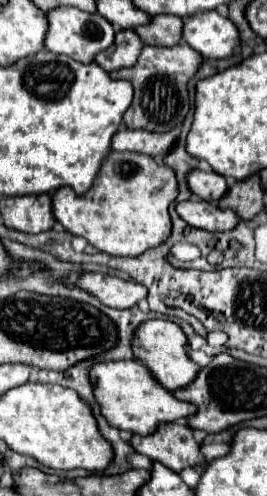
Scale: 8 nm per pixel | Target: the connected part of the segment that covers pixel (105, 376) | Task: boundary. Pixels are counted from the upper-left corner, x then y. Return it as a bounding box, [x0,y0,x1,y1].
[90,360,196,436]

